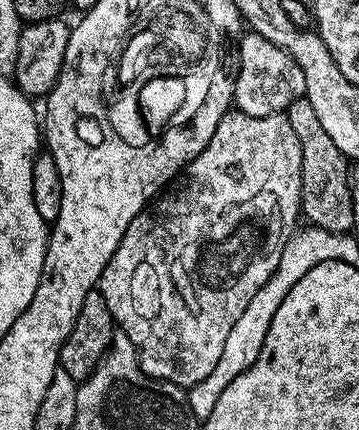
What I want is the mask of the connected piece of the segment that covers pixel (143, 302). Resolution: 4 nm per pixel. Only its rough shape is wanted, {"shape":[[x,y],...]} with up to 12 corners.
{"shape":[[232,109],[99,278],[196,387],[301,215],[286,114]]}

